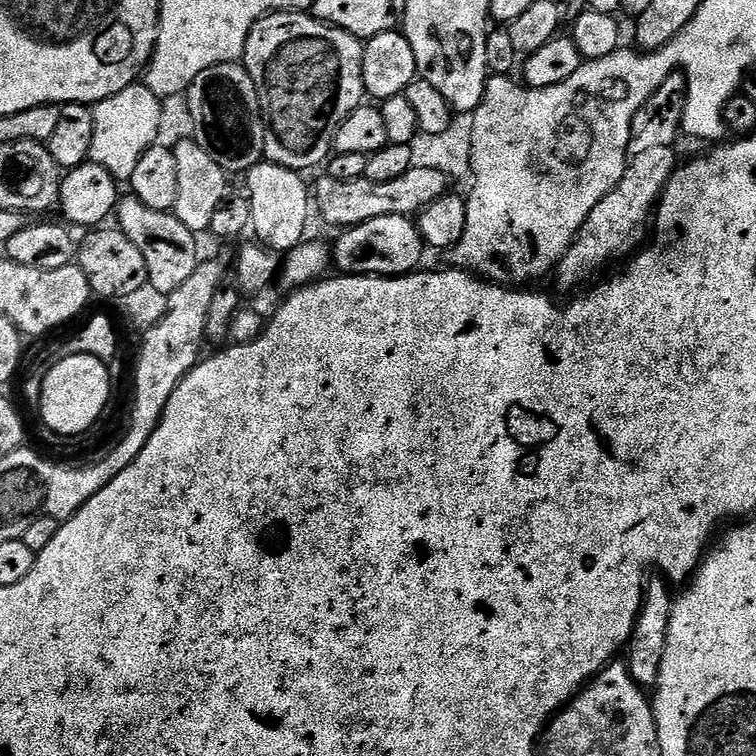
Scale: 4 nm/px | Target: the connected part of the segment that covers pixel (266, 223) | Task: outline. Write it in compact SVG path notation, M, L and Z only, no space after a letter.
M261 162L255 164L253 168L246 173L248 180L247 191L250 193L252 202L252 226L251 231L257 232L259 239L268 247L274 249L277 254L287 254L292 249L297 248L305 239L304 233L304 179L299 172L293 172L290 168L283 168L277 164Z

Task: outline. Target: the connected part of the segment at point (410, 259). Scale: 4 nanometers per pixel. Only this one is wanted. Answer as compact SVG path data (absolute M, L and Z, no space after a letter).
M407 216L370 218L370 222L343 229L339 236L336 248L334 244L334 264L349 276L407 276L423 265L426 245L417 221Z

